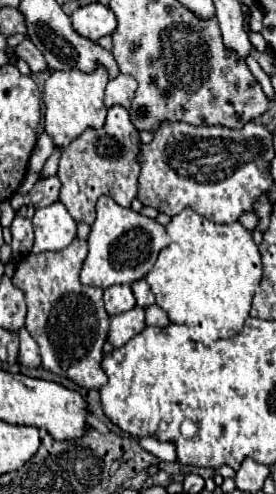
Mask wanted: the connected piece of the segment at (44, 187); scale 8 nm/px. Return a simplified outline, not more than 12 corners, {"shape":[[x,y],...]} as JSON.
{"shape":[[40,179],[28,199],[36,209],[58,201],[60,179]]}

